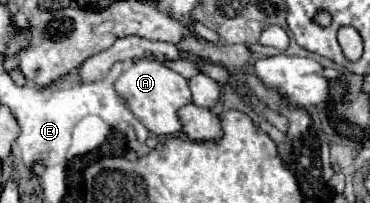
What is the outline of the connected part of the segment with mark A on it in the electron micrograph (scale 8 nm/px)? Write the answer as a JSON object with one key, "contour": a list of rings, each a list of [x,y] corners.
{"contour":[[[138,59],[134,65],[120,75],[116,81],[116,89],[120,95],[128,97],[128,105],[134,115],[154,133],[154,135],[172,135],[182,129],[176,111],[182,105],[190,103],[190,89],[182,75],[166,69],[162,61],[156,59]]]}

